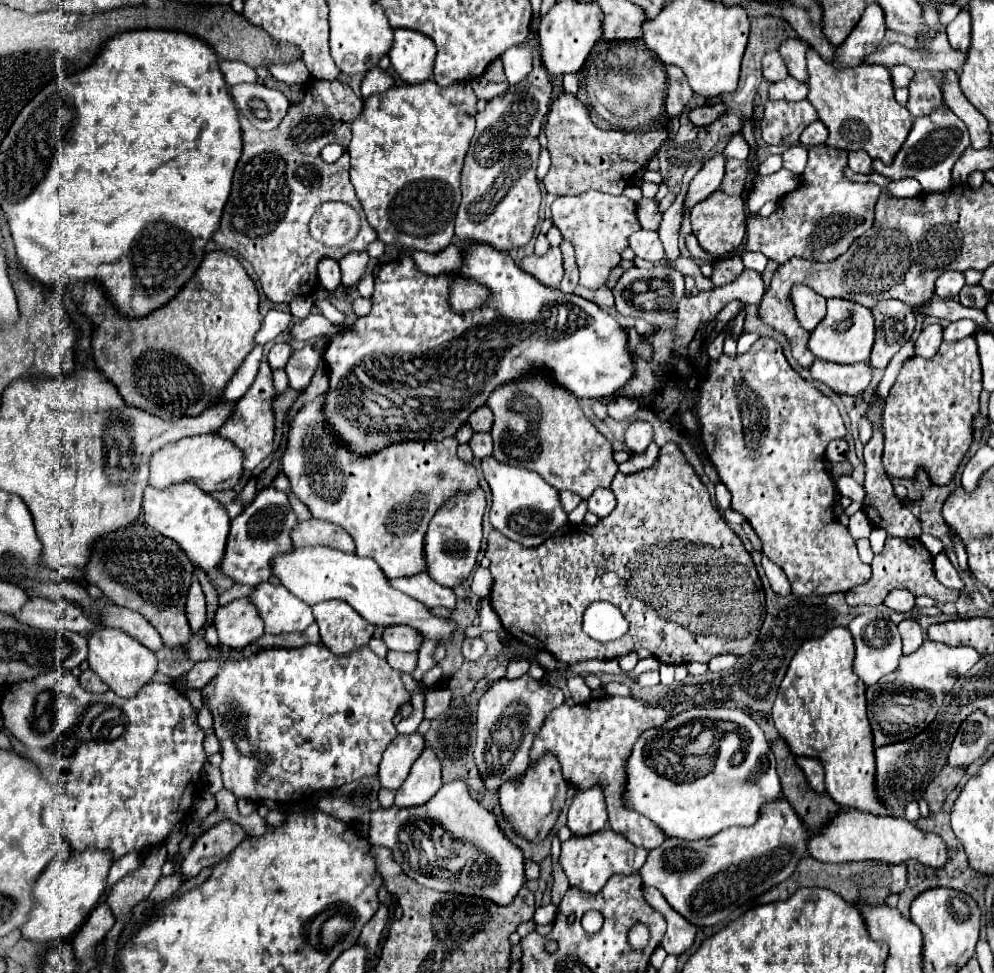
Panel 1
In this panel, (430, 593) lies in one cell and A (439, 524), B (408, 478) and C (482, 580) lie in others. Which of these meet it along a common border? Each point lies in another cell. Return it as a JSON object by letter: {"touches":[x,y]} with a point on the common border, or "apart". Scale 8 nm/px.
{"A":{"touches":[439,583]},"B":{"touches":[407,576]},"C":"apart"}

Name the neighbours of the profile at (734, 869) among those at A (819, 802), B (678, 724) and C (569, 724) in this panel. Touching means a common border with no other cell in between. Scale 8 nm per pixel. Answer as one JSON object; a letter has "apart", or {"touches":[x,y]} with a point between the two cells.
{"A":{"touches":[795,812]},"B":{"touches":[727,827]},"C":{"touches":[658,846]}}

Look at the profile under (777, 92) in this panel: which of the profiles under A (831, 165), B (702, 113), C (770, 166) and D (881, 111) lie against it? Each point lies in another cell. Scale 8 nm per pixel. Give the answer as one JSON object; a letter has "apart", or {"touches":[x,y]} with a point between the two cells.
{"A":"apart","B":"apart","C":"apart","D":{"touches":[807,90]}}

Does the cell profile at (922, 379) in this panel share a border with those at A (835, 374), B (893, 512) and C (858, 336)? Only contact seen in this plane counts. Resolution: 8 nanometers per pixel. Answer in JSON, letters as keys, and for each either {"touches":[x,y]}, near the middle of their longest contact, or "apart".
{"A":"apart","B":{"touches":[883,443]},"C":"apart"}

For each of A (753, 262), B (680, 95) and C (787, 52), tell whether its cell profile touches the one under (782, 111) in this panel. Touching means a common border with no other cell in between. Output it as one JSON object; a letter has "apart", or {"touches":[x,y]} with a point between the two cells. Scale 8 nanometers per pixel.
{"A":"apart","B":"apart","C":"apart"}

